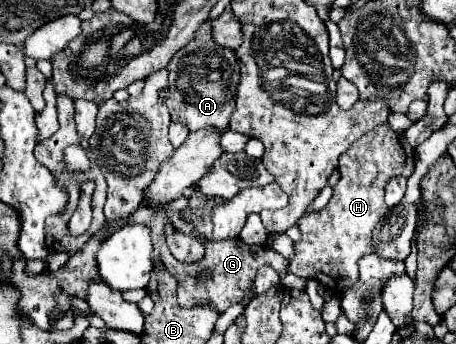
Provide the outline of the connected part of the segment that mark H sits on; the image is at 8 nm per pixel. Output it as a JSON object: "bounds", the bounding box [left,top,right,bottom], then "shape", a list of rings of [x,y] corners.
{"bounds":[288,124,414,294],"shape":[[[380,124],[356,140],[340,156],[340,180],[334,186],[330,202],[318,210],[304,214],[298,222],[302,240],[294,244],[296,256],[290,260],[288,272],[318,280],[330,292],[342,294],[358,280],[358,260],[372,254],[372,230],[388,210],[384,202],[384,186],[394,176],[410,176],[414,172],[414,154],[406,146],[404,136]]]}

